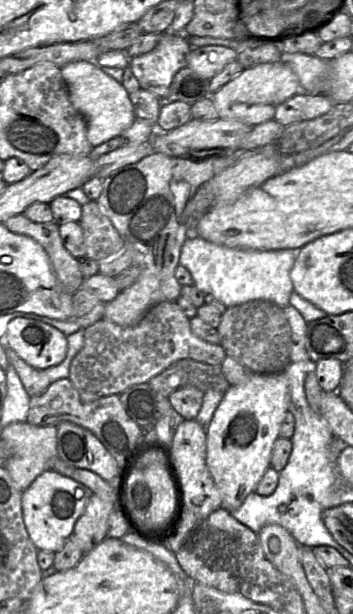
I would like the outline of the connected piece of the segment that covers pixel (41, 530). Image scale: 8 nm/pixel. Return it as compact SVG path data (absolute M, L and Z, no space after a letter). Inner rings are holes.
M54 470L44 471L22 492L23 522L30 540L38 551L56 553L63 548L91 494L93 493L86 486Z

